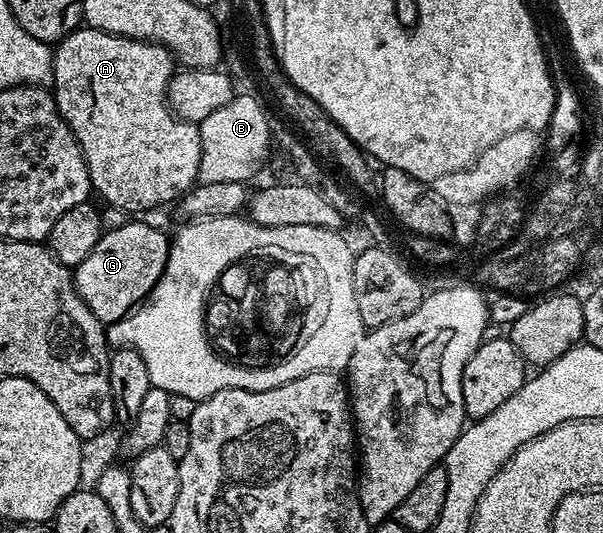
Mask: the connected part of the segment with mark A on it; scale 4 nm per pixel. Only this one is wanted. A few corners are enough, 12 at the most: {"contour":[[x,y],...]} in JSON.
{"contour":[[88,25],[51,87],[92,190],[144,213],[198,182],[155,43]]}

